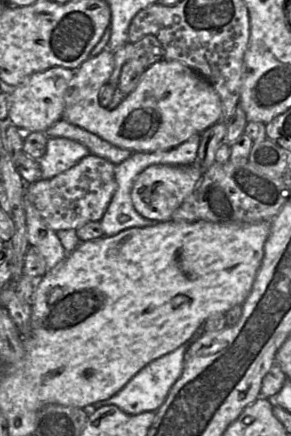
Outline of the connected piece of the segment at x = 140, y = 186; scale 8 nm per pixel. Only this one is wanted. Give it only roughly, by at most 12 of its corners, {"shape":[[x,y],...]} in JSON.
{"shape":[[154,164],[131,199],[146,219],[167,222],[203,177],[198,165]]}

